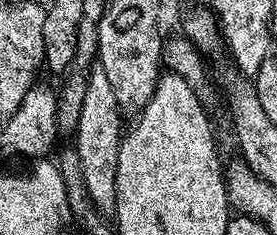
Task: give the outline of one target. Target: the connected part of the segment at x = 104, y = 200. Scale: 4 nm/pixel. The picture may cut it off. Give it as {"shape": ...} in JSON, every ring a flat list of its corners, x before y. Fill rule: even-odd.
{"shape":[[95,68,87,74,85,84,85,100,81,104,81,120,73,131,73,149,77,152,81,164,81,176,91,198,91,205,99,212,111,212,115,209,117,196,117,152,119,142,123,139,125,118,117,104,117,96,113,92,113,84,105,72]]}

